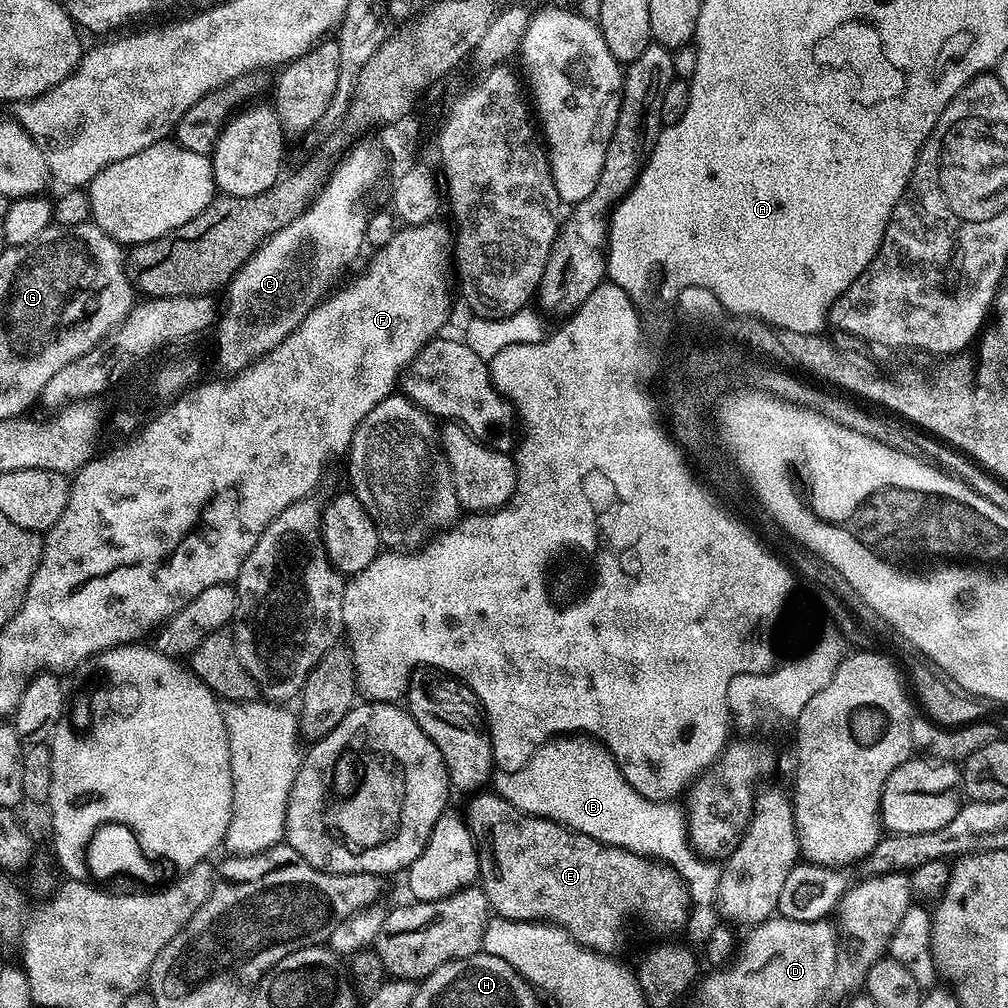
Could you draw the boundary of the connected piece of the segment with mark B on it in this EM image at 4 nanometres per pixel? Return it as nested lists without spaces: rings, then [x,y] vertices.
[[[561,734],[547,740],[529,758],[526,766],[522,766],[522,770],[500,772],[495,777],[495,784],[495,795],[526,814],[540,816],[543,820],[553,820],[555,824],[563,824],[574,832],[586,834],[598,842],[612,845],[613,848],[625,848],[671,864],[688,885],[693,905],[711,905],[715,901],[720,881],[720,868],[715,863],[697,856],[692,845],[688,843],[688,827],[681,805],[676,802],[651,800],[638,794],[638,790],[634,790],[634,786],[626,782],[622,770],[616,765],[616,759],[599,740],[587,734]]]

